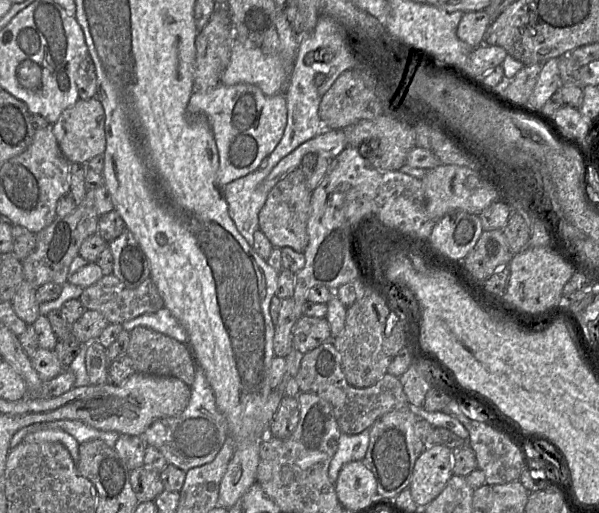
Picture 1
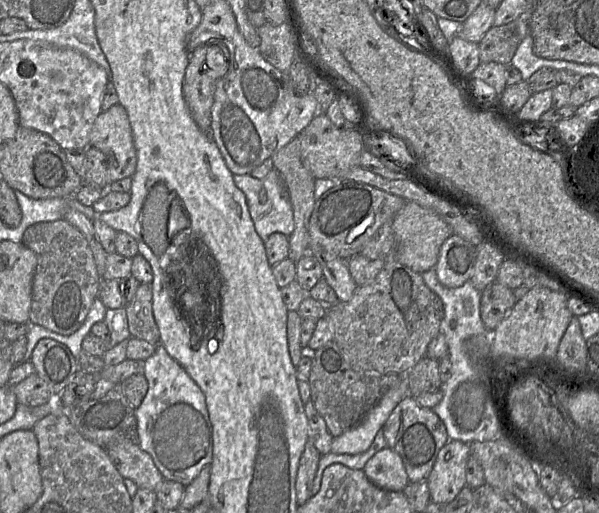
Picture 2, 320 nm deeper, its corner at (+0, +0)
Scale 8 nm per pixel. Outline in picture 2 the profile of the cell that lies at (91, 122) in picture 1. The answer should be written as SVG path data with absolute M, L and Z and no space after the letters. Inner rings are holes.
M120 104L98 115L90 134L90 146L105 154L109 183L132 178L136 170L137 154L127 112Z

